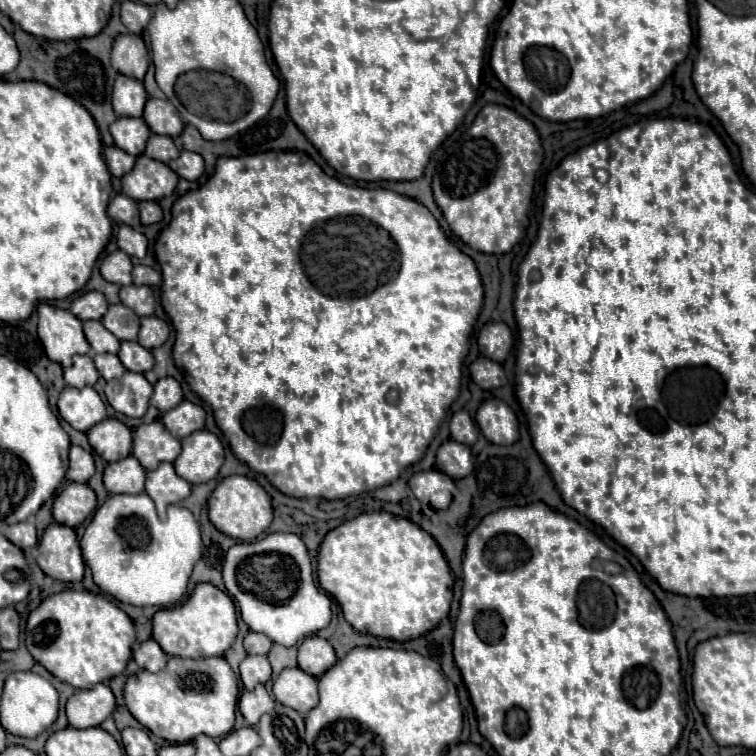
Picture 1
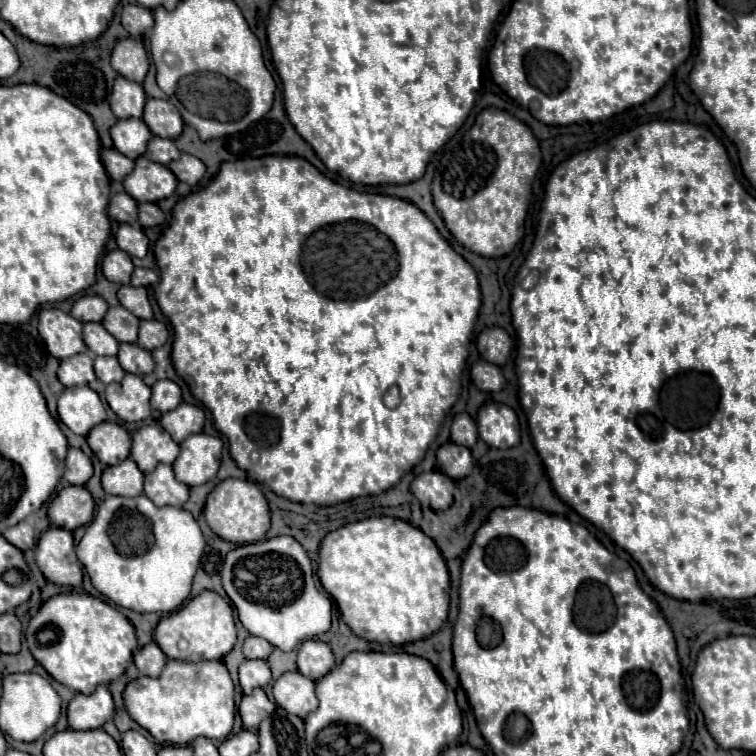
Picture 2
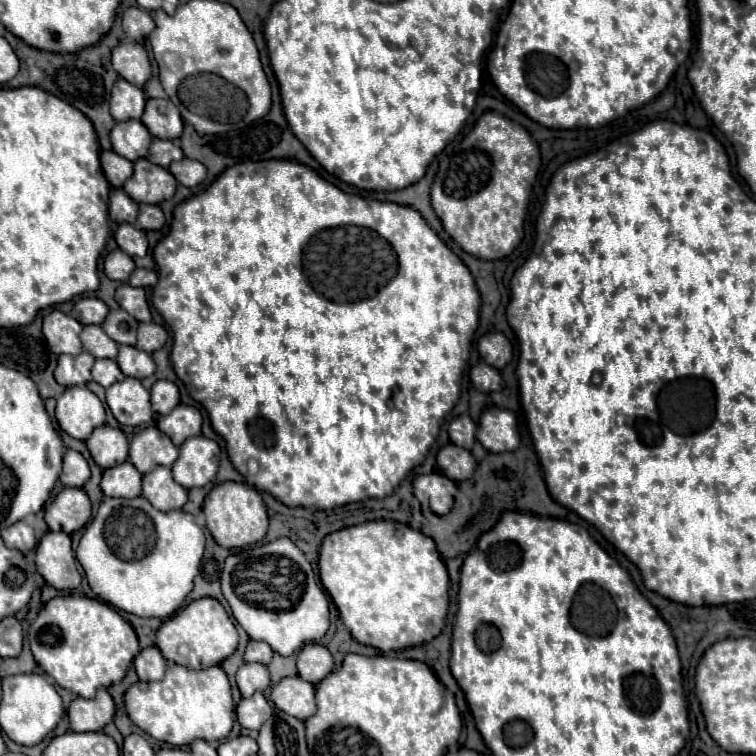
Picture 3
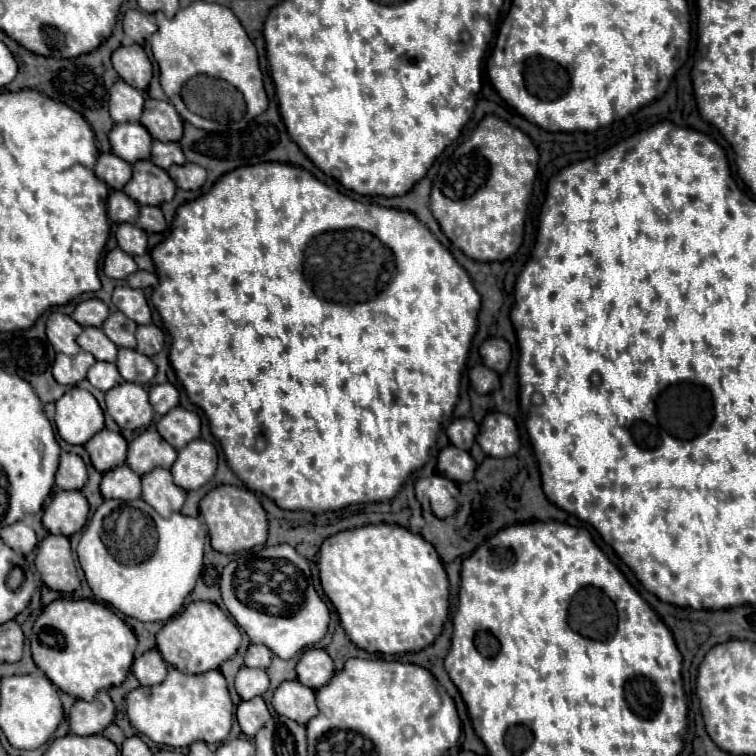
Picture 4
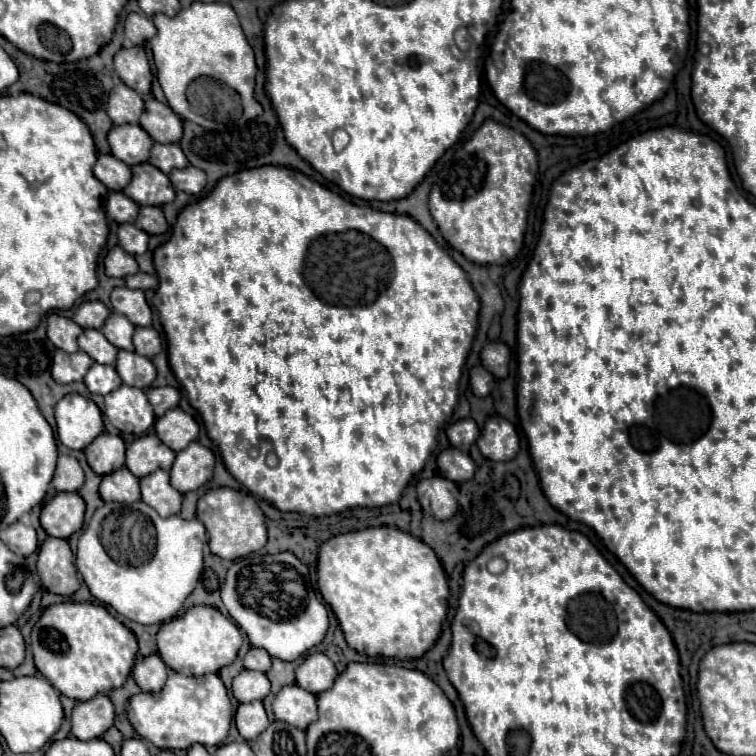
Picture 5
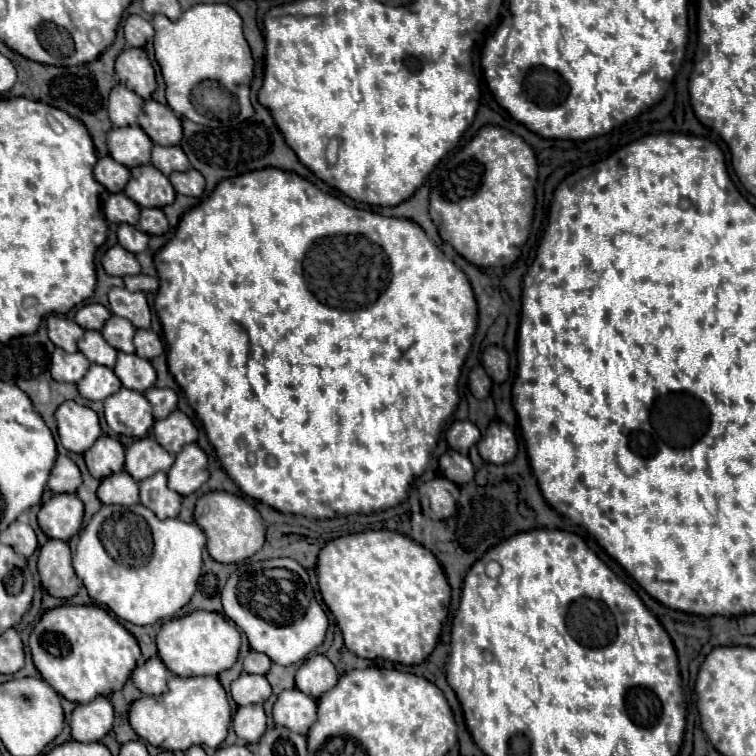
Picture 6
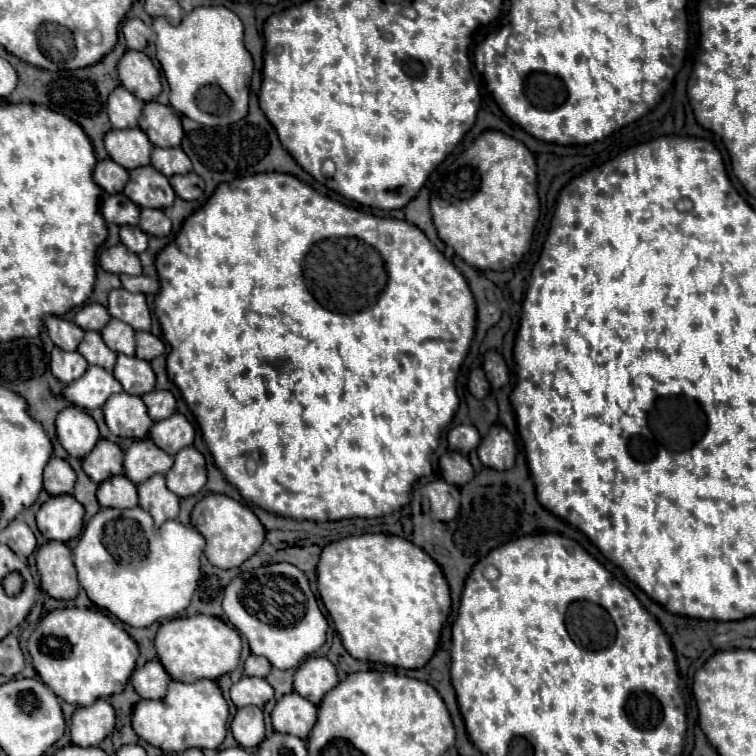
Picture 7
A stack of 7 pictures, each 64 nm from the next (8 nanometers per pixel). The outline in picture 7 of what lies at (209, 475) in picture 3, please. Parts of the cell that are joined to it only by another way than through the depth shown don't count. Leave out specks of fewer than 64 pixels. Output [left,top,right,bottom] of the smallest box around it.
[166,446,206,498]

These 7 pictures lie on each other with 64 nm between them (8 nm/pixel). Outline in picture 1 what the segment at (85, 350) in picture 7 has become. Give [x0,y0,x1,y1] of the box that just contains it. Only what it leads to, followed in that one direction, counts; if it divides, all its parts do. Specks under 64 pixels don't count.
[84,320,120,354]

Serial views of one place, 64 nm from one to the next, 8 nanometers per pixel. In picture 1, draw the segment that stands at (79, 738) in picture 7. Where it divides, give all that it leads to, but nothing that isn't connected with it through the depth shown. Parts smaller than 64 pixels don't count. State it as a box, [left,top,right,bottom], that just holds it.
[66,684,114,728]

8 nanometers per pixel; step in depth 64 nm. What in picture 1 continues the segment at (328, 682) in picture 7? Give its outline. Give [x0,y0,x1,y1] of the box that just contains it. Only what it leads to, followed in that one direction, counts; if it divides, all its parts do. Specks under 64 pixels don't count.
[298,636,334,678]

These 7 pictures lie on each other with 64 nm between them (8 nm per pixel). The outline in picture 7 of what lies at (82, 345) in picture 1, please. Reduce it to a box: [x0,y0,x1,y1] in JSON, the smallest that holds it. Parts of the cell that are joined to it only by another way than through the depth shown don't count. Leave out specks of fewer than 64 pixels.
[46,316,84,352]

